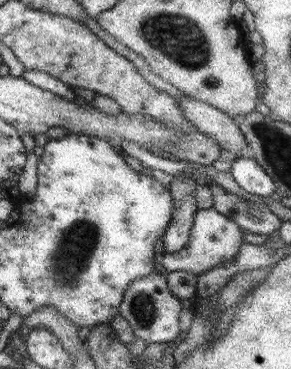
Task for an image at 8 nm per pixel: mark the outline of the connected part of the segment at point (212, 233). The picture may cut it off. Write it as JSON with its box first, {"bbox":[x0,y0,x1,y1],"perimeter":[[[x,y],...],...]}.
{"bbox":[152,208,244,274],"perimeter":[[[214,208],[197,209],[194,214],[193,223],[190,228],[187,244],[171,256],[164,253],[152,255],[152,267],[156,269],[161,265],[164,271],[186,271],[188,273],[202,274],[216,264],[221,264],[226,259],[232,259],[238,253],[238,247],[244,243],[242,232],[238,225],[220,215]]]}

